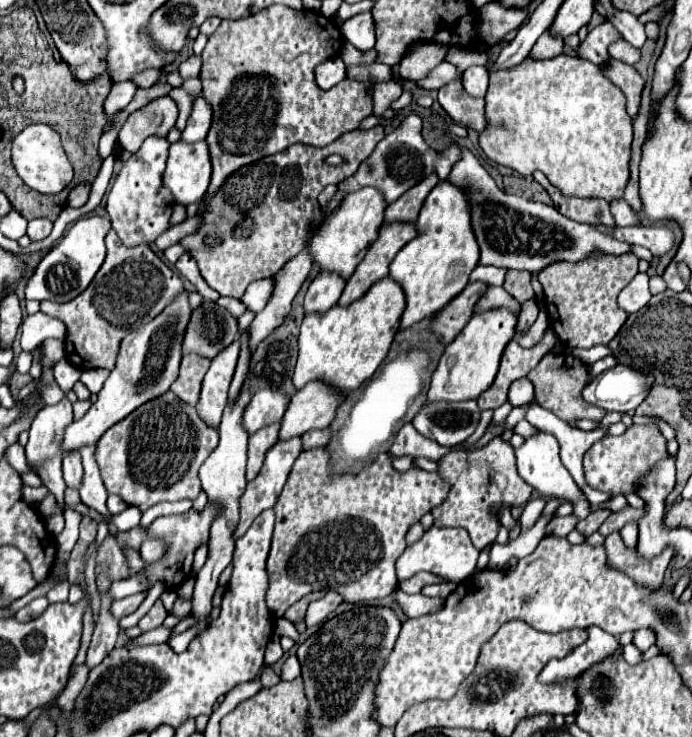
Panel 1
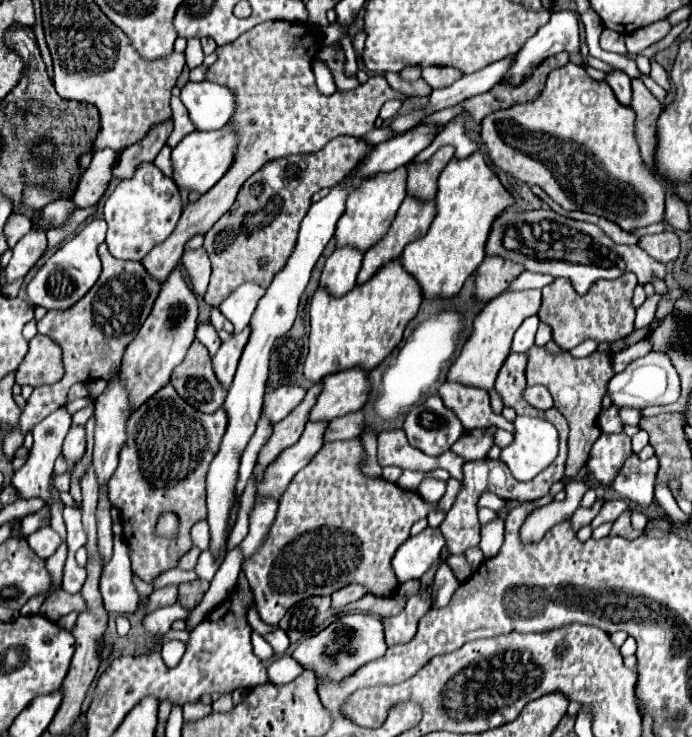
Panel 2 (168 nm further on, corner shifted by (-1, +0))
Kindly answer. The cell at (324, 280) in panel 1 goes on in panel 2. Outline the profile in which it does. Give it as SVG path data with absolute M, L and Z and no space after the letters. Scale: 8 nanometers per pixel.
M340 247L336 249L322 271L320 285L326 285L328 291L336 297L346 295L356 285L356 275L362 267L364 253L354 247Z

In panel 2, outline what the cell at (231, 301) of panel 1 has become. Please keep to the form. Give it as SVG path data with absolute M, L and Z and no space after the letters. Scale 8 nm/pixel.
M212 309L212 325L216 327L216 331L224 329L224 331L228 331L228 333L234 333L234 325L232 325L218 309Z

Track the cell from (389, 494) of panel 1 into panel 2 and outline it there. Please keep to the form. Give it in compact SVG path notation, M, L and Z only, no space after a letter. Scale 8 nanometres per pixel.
M358 439L324 443L314 461L310 461L294 475L288 489L278 499L276 521L272 523L272 529L268 531L268 537L264 539L260 549L242 563L242 571L252 589L254 607L266 625L278 625L284 613L298 601L312 595L332 595L334 591L350 583L368 587L368 593L372 593L374 597L392 595L398 583L392 573L390 561L396 549L410 537L410 527L418 519L424 519L432 509L442 509L446 513L448 509L452 509L460 491L460 483L456 479L448 481L448 489L442 501L438 505L430 505L416 491L400 489L396 483L390 483L382 477L362 475L360 455L362 447Z

